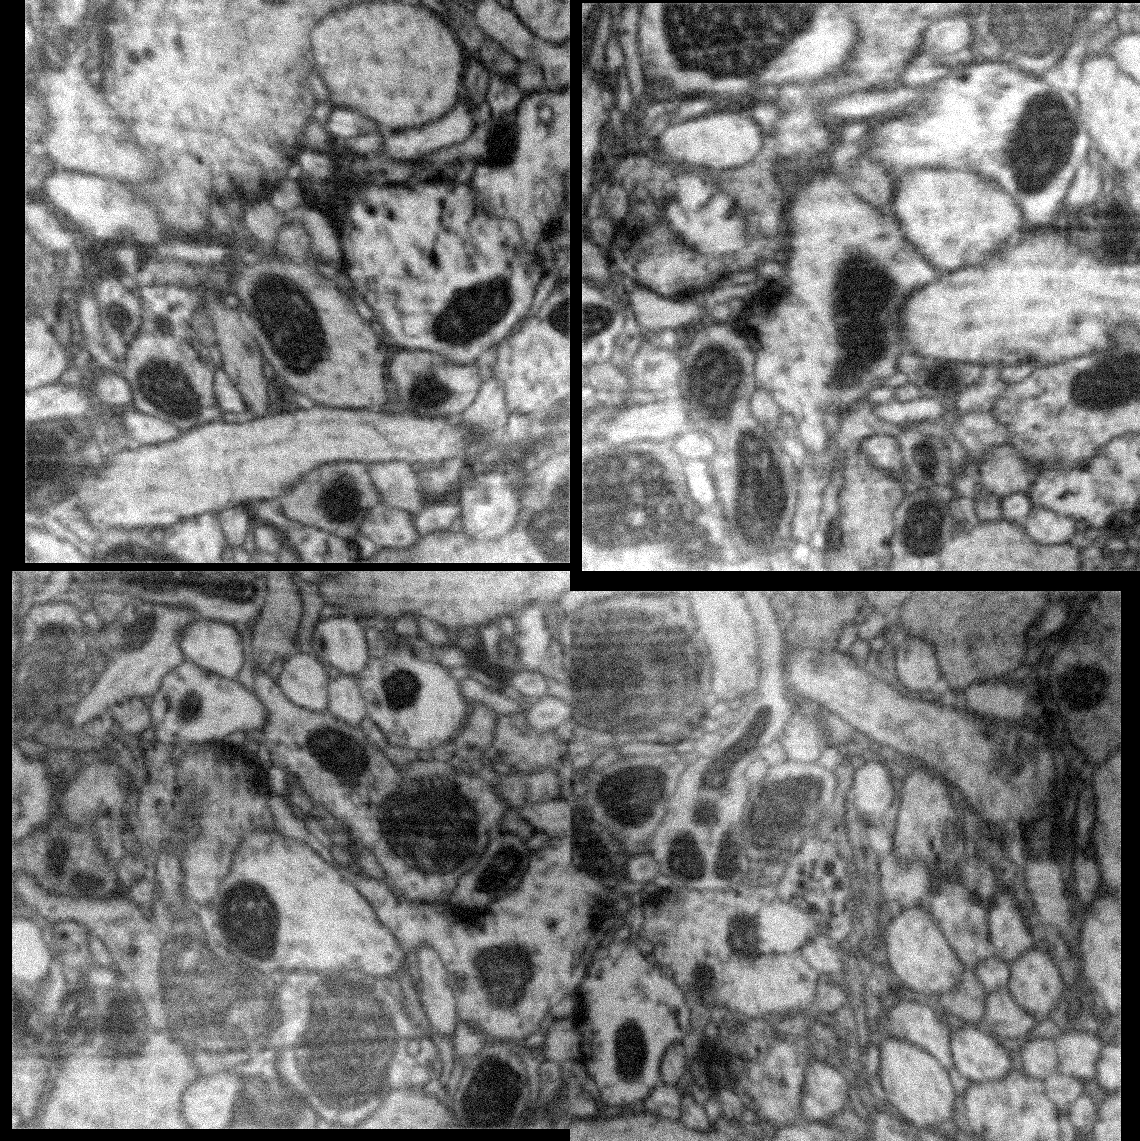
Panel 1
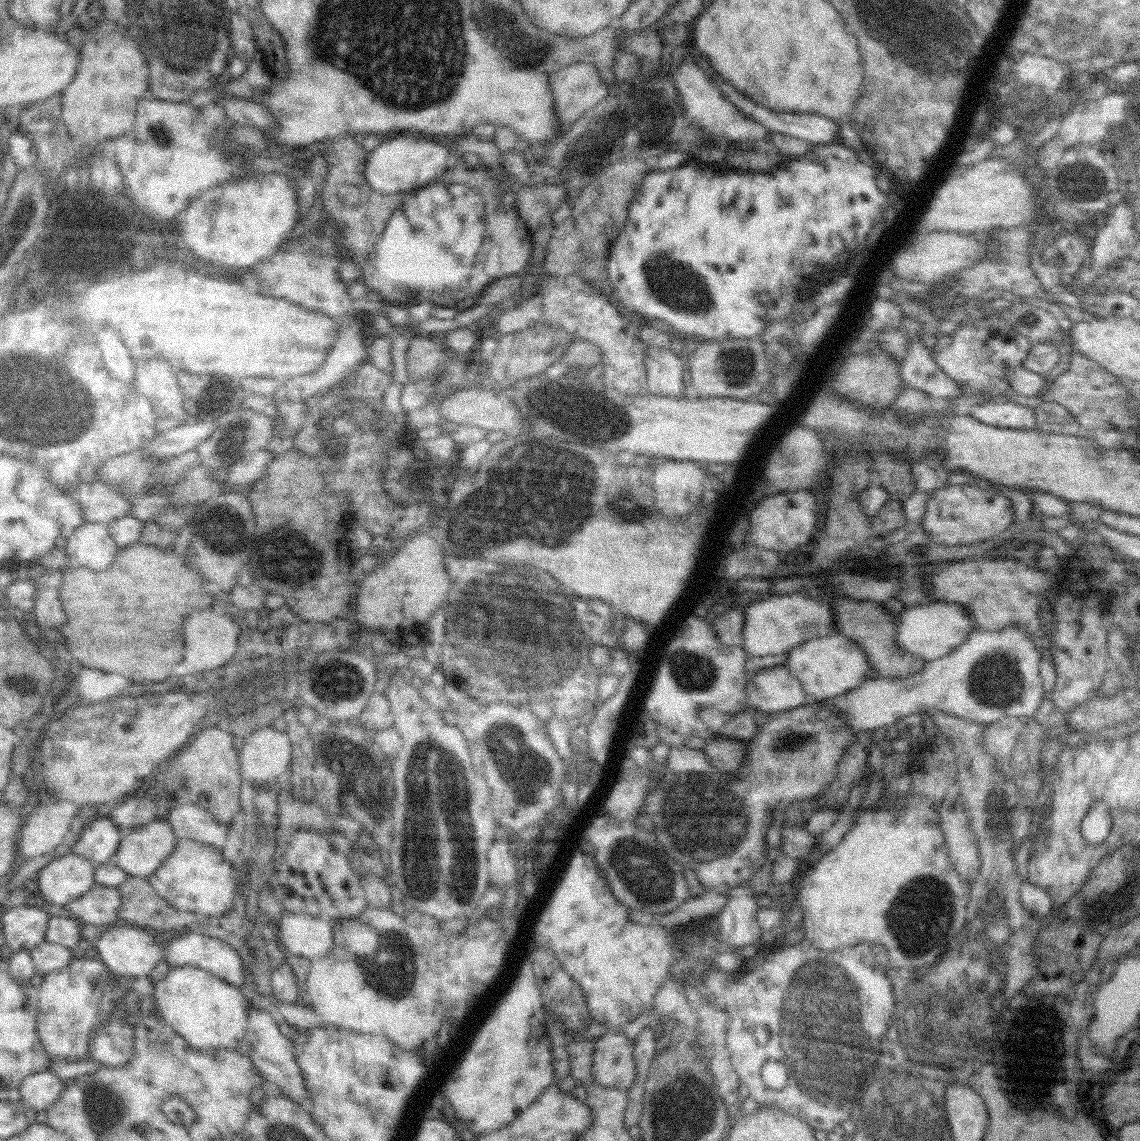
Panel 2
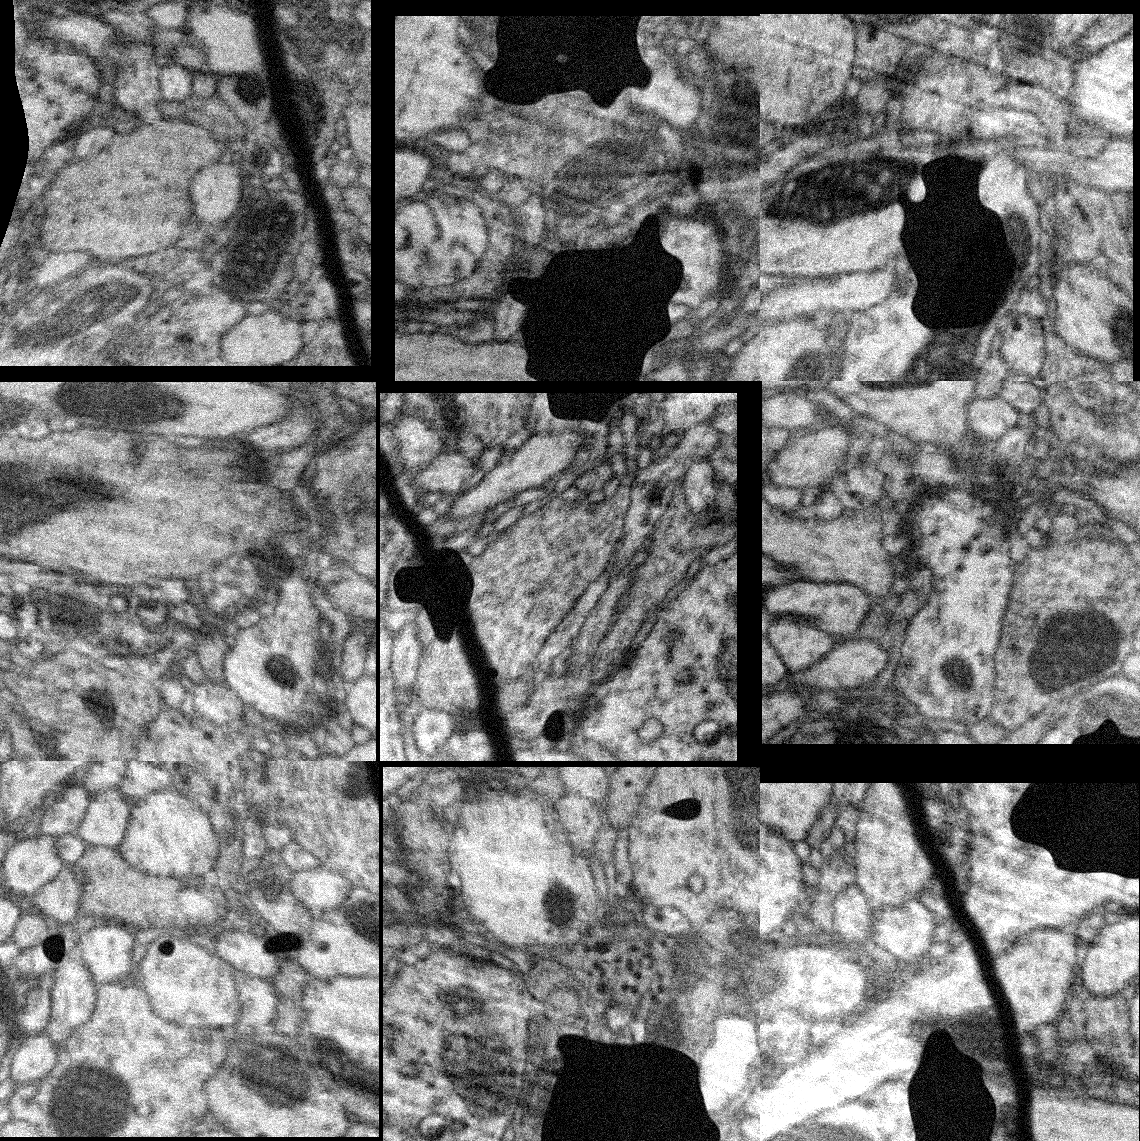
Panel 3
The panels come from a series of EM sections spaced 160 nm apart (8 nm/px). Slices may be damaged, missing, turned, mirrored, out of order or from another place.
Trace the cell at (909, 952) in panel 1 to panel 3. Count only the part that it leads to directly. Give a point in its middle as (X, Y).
(170, 834)

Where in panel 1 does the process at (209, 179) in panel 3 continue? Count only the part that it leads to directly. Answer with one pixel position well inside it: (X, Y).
(916, 664)

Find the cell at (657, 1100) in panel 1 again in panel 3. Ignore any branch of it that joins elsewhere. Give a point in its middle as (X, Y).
(431, 729)

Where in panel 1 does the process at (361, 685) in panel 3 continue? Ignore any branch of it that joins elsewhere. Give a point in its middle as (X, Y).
(345, 701)

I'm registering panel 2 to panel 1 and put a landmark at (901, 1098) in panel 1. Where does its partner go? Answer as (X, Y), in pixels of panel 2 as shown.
(215, 1039)

